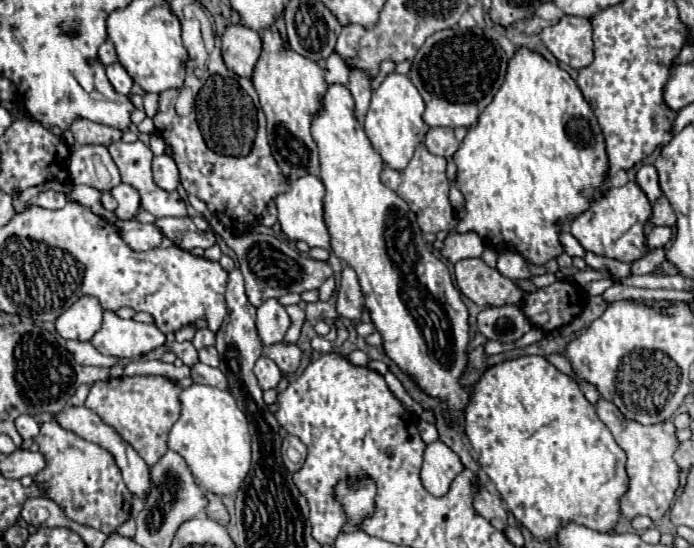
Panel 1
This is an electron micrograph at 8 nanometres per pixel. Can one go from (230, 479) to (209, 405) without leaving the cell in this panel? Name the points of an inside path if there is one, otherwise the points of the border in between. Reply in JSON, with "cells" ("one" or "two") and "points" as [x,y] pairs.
{"cells":"one","points":[[220,439]]}

